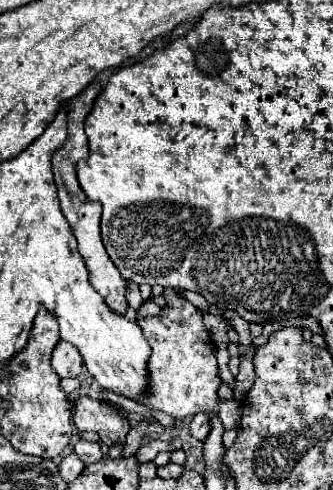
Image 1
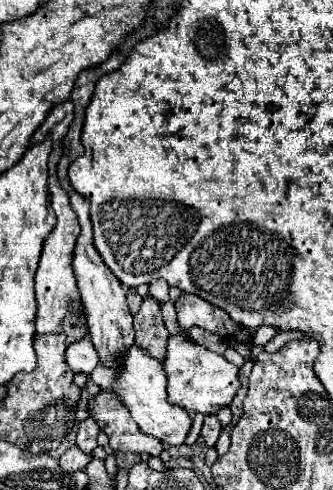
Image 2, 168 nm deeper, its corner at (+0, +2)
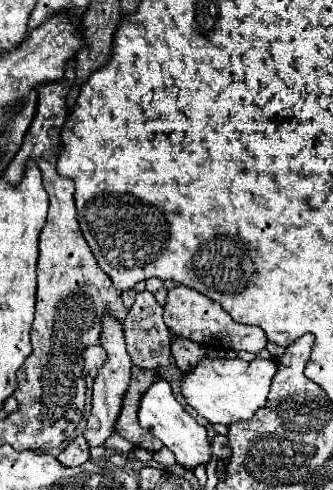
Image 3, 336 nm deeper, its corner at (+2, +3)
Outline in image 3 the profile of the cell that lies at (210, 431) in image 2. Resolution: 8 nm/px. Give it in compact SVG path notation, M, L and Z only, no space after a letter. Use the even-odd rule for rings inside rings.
M218 434L218 436L212 440L212 454L220 460L220 466L218 466L218 468L224 468L224 466L228 464L232 452L230 452L228 438L226 438L226 436L220 436L220 434Z

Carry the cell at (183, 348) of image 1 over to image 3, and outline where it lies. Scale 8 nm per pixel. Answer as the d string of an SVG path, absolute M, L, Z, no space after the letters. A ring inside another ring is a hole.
M240 358L226 360L202 360L192 372L184 376L182 394L186 404L192 406L200 416L204 416L210 424L234 424L238 420L252 420L256 410L266 406L266 396L270 390L270 382L278 372L278 364L274 360L252 360L244 362Z

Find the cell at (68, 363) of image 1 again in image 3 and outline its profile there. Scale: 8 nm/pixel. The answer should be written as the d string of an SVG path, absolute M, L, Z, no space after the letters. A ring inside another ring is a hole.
M90 346L84 350L84 370L100 368L106 362L106 350L102 346Z

